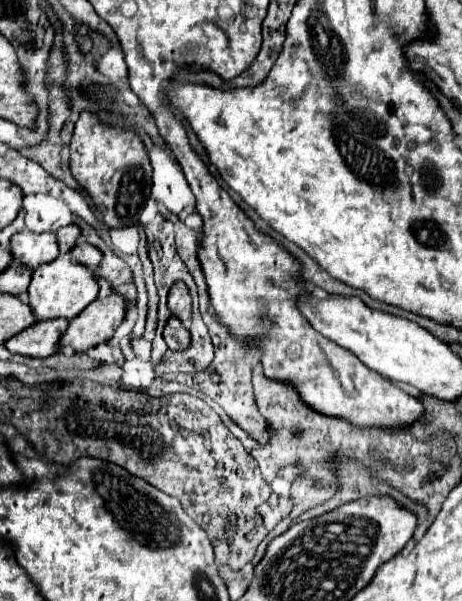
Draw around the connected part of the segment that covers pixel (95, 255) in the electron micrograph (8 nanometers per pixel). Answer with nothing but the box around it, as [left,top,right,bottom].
[72,246,102,268]

